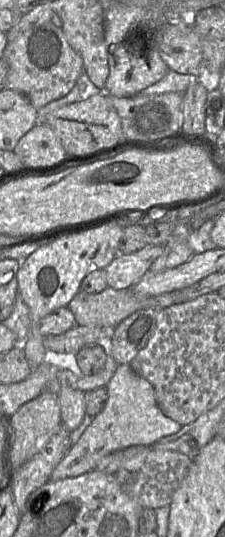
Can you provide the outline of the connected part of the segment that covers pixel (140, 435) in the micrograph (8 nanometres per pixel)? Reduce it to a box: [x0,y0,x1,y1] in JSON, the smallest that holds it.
[52,364,181,480]

